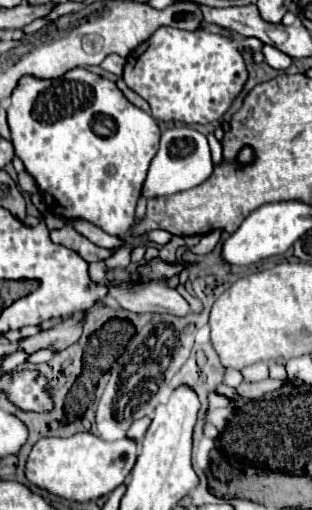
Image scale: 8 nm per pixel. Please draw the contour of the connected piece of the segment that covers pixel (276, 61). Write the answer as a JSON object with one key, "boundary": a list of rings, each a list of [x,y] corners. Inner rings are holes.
{"boundary":[[[264,46],[264,48],[262,48],[262,54],[264,54],[266,62],[268,62],[272,68],[286,70],[286,68],[292,64],[292,58],[286,56],[284,52],[280,52],[280,50],[274,48],[274,46]]]}

